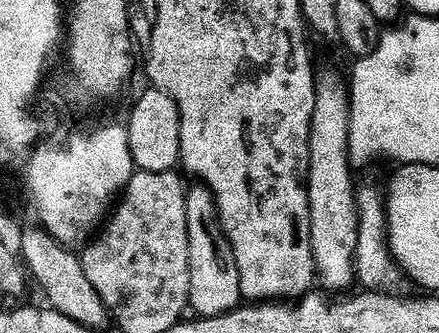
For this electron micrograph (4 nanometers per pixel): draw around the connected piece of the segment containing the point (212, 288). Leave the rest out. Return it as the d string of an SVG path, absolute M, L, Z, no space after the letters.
M203 186L187 189L186 225L189 231L189 305L199 317L222 316L241 305L243 296L238 278L238 266L234 250L220 225L220 215L216 209L216 199L209 188Z

